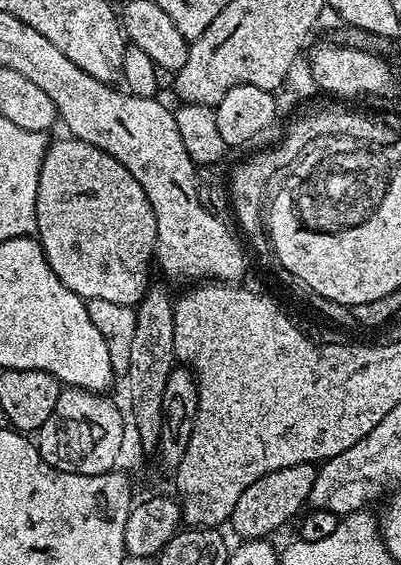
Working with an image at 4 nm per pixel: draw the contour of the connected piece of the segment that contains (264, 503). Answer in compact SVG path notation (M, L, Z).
M297 463L293 467L281 467L277 471L269 471L269 475L261 475L257 483L249 483L245 491L241 491L241 499L237 499L237 507L233 507L229 528L239 539L257 541L270 538L290 517L300 516L299 508L309 502L309 491L313 491L313 479L316 466L311 463Z

